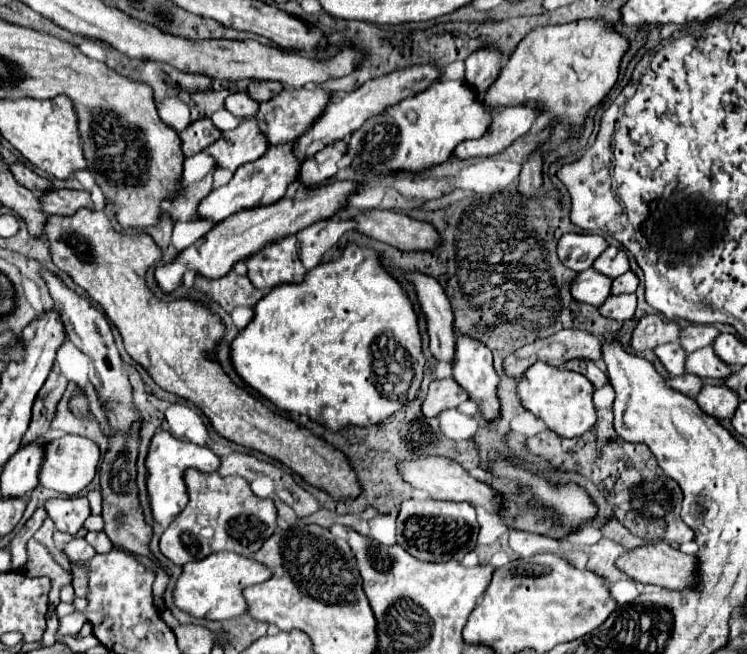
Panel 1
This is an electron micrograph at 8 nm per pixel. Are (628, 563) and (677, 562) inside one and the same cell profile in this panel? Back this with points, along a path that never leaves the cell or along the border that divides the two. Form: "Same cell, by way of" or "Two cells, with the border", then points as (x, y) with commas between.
Same cell, by way of (653, 558)

